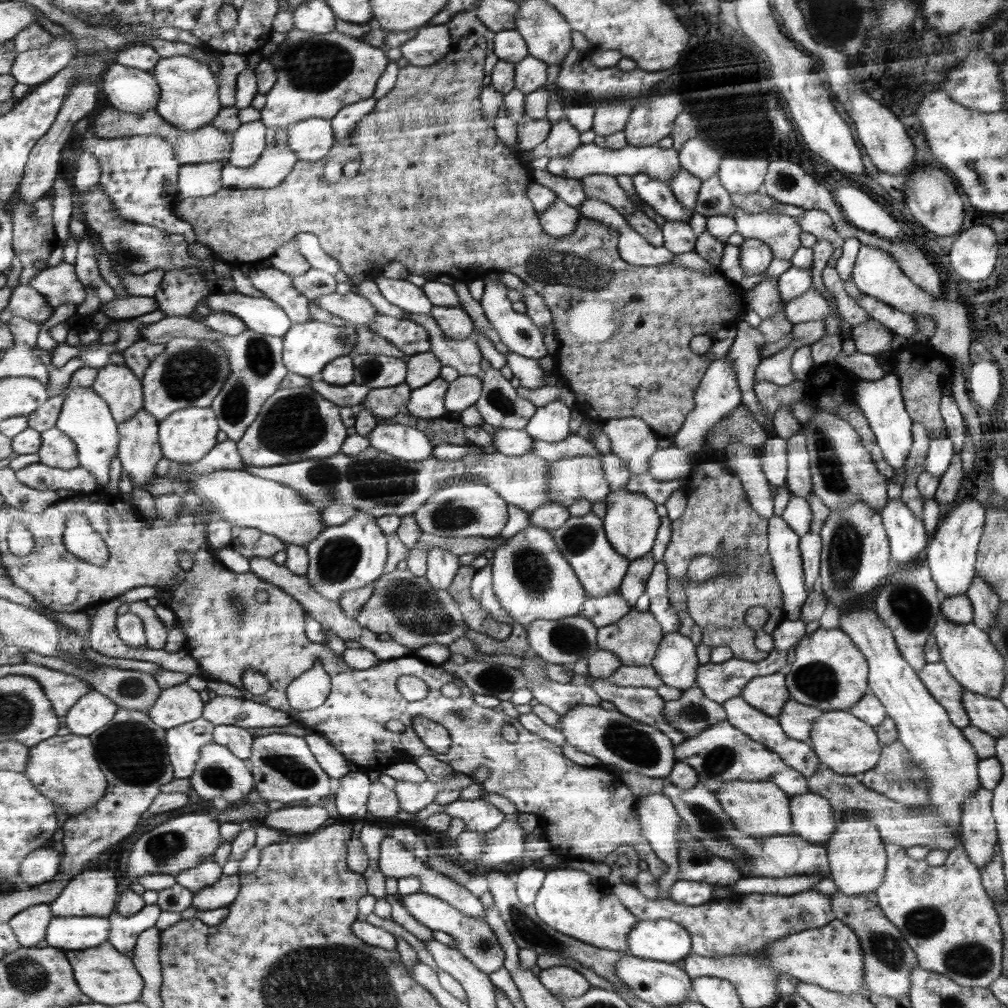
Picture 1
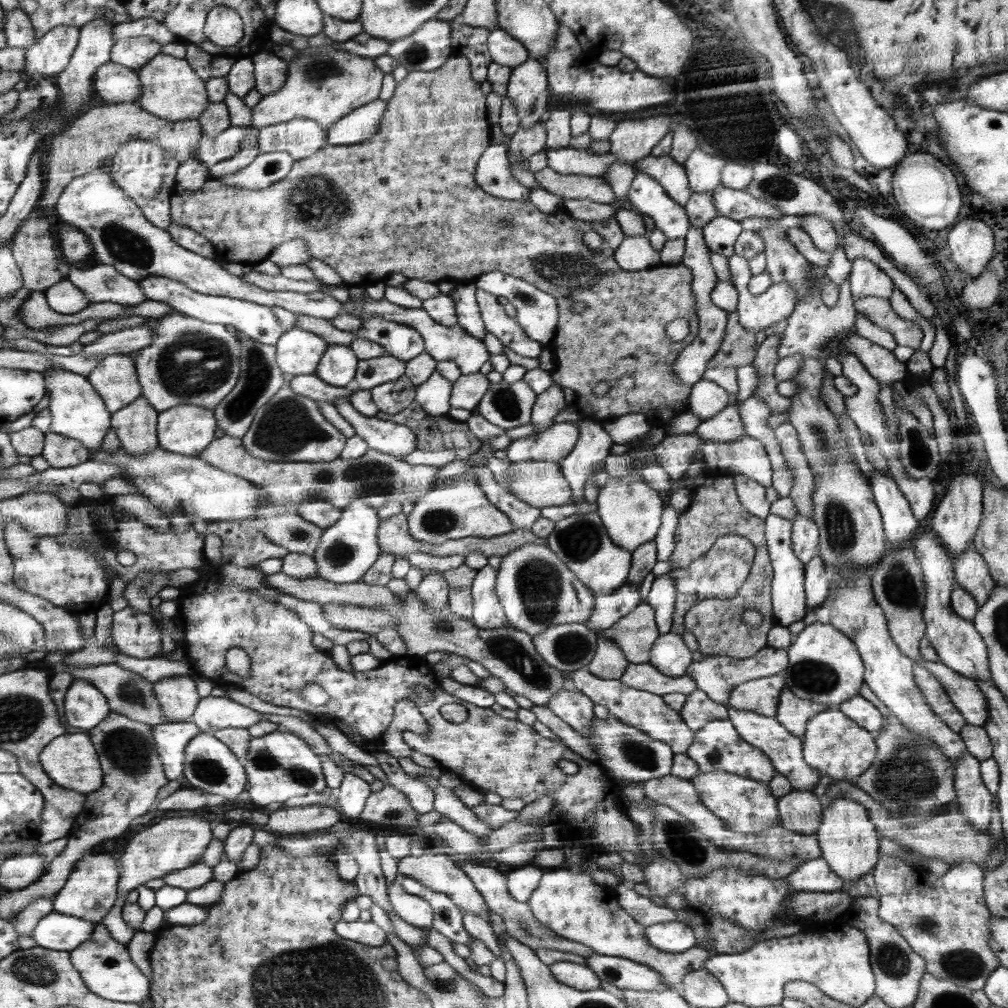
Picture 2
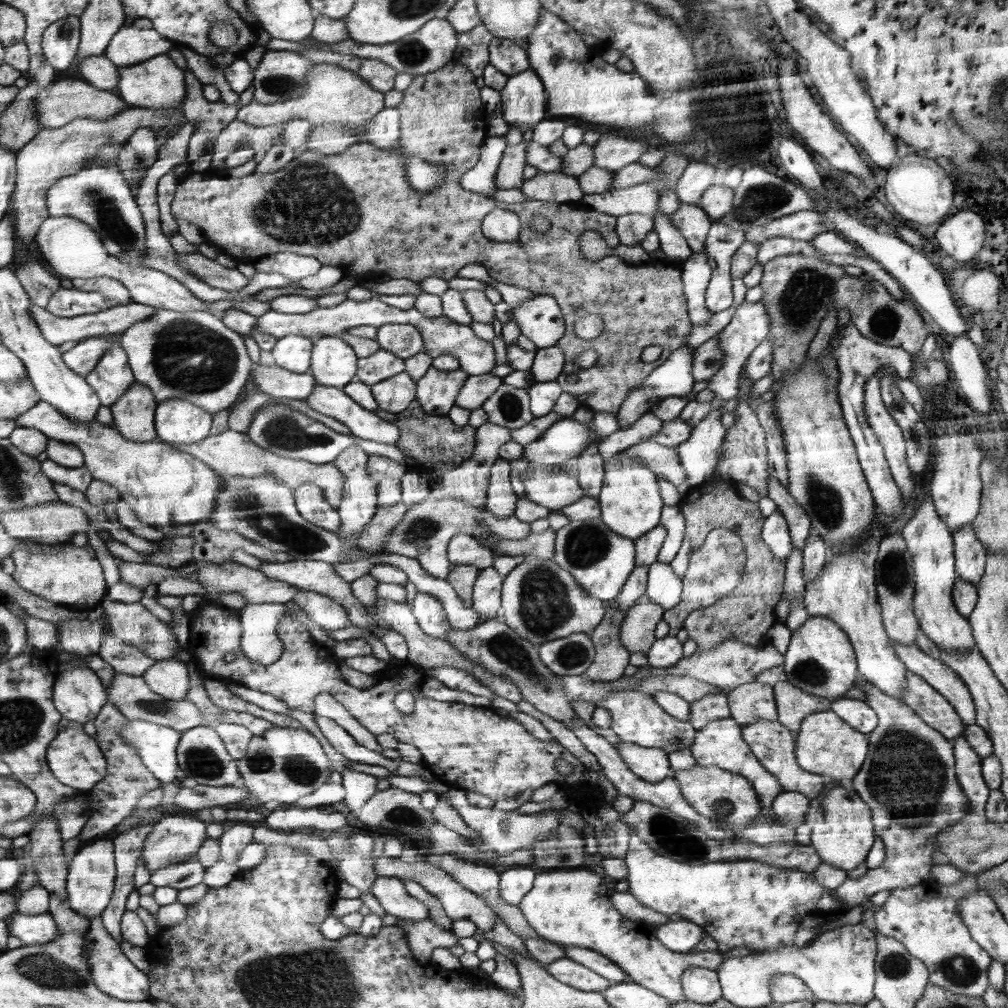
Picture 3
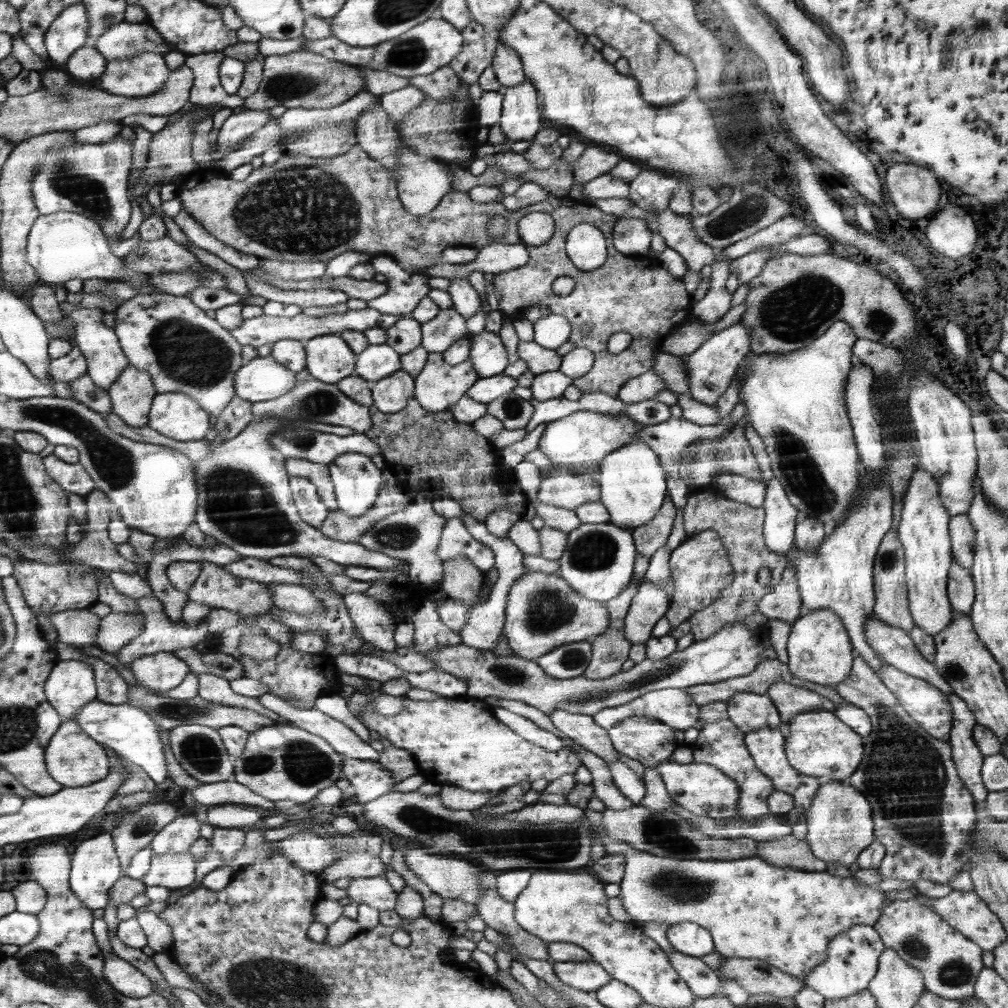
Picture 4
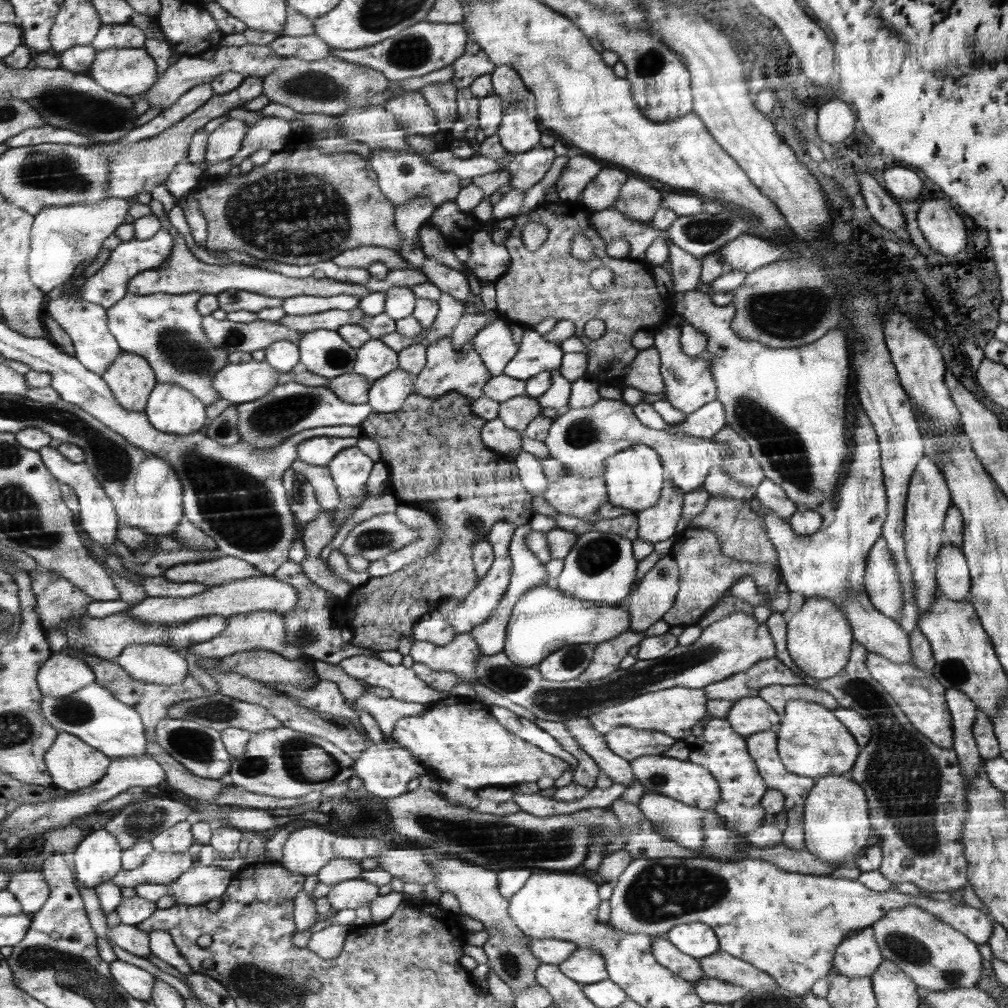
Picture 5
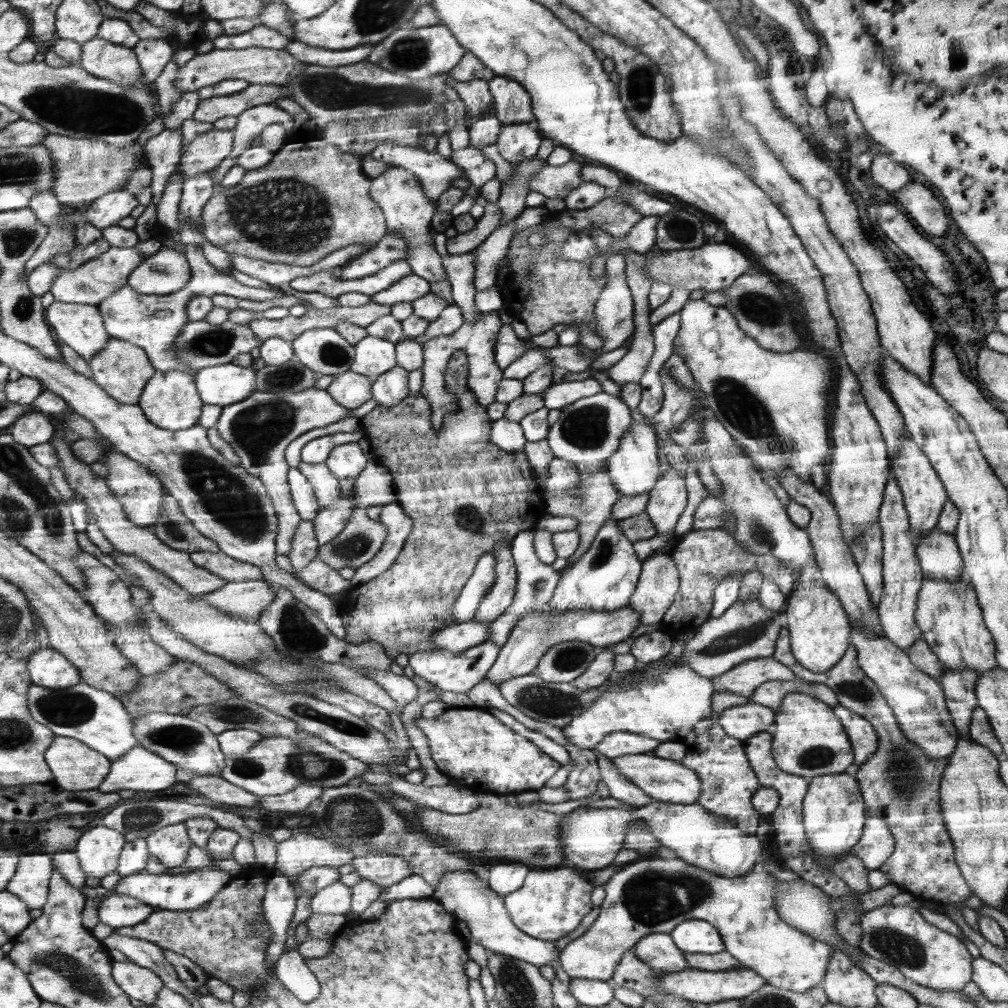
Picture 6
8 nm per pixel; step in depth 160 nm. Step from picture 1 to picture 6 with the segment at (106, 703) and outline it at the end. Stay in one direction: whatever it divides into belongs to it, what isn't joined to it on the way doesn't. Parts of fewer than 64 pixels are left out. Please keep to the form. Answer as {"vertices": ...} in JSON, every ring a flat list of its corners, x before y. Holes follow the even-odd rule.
{"vertices":[[42,647,29,662,33,682,48,688,68,688,83,682,81,670,54,647]]}

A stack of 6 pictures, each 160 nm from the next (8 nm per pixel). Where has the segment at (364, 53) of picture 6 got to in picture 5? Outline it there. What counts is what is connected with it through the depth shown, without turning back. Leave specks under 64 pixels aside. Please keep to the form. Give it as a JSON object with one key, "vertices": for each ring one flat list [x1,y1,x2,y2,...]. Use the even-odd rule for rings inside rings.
{"vertices":[[280,35,268,46,279,57,296,57,302,60,320,60,331,55,331,46,316,35,292,37]]}

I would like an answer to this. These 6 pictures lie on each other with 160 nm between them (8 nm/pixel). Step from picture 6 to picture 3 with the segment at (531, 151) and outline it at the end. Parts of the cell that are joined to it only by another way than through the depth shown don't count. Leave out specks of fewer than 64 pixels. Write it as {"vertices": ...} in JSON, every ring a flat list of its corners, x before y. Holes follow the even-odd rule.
{"vertices":[[530,69,521,72,516,77,510,77,505,85,505,89,499,92,501,96,501,106,504,121,510,128,515,127,525,131,534,129,544,118,542,106,546,106,546,94,544,94,545,82,538,76,536,71]]}

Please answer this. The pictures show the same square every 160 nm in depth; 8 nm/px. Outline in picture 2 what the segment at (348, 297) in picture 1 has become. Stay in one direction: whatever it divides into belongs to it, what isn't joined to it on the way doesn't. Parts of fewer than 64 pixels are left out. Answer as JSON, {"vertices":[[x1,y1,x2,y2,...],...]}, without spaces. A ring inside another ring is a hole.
{"vertices":[[104,169,75,178,66,187,58,201,55,218,59,222,71,223,90,235,96,246,98,262,114,265,120,274,132,280,160,275,183,282,192,290,202,294,246,299,272,308,281,306,295,315,306,314,329,320,338,316,342,308,342,302,336,300,330,292,323,293,318,290,299,293,266,290,246,282,243,277,234,275,230,267,227,267,219,258,203,257,182,248,174,242,170,233,161,227,154,226,145,218,141,207,114,182,113,174]]}

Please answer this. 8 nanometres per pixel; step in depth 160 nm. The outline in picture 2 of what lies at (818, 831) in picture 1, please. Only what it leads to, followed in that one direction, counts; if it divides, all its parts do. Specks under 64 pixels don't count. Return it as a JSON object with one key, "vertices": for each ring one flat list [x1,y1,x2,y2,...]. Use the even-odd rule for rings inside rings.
{"vertices":[[793,790,778,800,780,826,809,835,816,833,822,820,822,805,812,791]]}

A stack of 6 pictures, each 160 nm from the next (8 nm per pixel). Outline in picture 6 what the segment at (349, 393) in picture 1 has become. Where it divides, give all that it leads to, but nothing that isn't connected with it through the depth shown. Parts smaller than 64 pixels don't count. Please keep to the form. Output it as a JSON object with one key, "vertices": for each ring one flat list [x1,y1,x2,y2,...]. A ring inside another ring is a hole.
{"vertices":[[227,363,202,368,193,378,205,404,223,407,240,402,255,391,255,372,252,366,242,368]]}

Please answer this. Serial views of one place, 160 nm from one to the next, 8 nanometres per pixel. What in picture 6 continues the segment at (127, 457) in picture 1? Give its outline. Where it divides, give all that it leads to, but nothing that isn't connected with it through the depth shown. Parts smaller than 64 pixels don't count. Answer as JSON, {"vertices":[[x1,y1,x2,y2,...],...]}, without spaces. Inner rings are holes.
{"vertices":[[112,338,109,345,102,350,96,360,90,364,94,371,94,380,104,386,118,402,138,404,144,385,155,373,156,368,150,363,149,356,141,346,127,340]]}

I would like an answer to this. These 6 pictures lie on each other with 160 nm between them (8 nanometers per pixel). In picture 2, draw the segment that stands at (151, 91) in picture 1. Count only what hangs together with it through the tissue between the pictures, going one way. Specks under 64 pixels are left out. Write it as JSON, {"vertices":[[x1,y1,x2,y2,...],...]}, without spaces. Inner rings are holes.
{"vertices":[[110,61,98,70,96,92,109,104,137,103,142,85,136,69]]}

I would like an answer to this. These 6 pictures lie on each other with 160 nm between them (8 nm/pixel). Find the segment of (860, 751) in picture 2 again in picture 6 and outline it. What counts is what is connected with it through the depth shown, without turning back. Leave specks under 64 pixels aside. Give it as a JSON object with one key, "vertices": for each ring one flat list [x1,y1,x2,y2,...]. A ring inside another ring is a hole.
{"vertices":[[790,694,776,710,776,718,771,731,774,733,774,754,778,754,778,766,787,773,797,774,806,779,826,774,844,773,850,764,854,764,855,753,849,741,845,725,830,705,812,698,808,694]]}

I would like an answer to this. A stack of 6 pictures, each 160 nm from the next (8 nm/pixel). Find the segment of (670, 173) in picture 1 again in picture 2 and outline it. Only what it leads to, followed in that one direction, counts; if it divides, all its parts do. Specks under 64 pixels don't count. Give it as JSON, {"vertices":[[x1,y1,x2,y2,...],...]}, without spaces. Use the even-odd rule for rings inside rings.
{"vertices":[[570,147,554,149,545,148,546,159,548,159,548,166,551,170,559,172,560,174,585,174,588,176,601,176,602,173,610,170,612,164,625,164,620,163,612,153,608,152,604,155,592,154,586,150,577,150]]}

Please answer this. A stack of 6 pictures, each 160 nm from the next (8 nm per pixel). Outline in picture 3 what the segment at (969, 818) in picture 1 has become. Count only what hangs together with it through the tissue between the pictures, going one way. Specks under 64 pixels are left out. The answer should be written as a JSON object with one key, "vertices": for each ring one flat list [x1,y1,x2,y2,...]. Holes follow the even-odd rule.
{"vertices":[[964,731,952,743,956,753,958,782,966,794,970,794,968,810,980,814,984,812,984,806,988,806,989,793,992,792,981,773,984,759,970,746]]}

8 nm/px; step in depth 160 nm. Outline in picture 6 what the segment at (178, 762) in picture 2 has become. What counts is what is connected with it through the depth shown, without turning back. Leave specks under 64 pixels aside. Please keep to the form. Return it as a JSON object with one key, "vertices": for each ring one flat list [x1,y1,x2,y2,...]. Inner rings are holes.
{"vertices":[[33,682,30,690,30,711,38,722,45,723,57,735,77,738,115,760,130,749,137,748,134,733,135,717,128,712,120,699,106,690,88,683,61,689,48,688]]}

